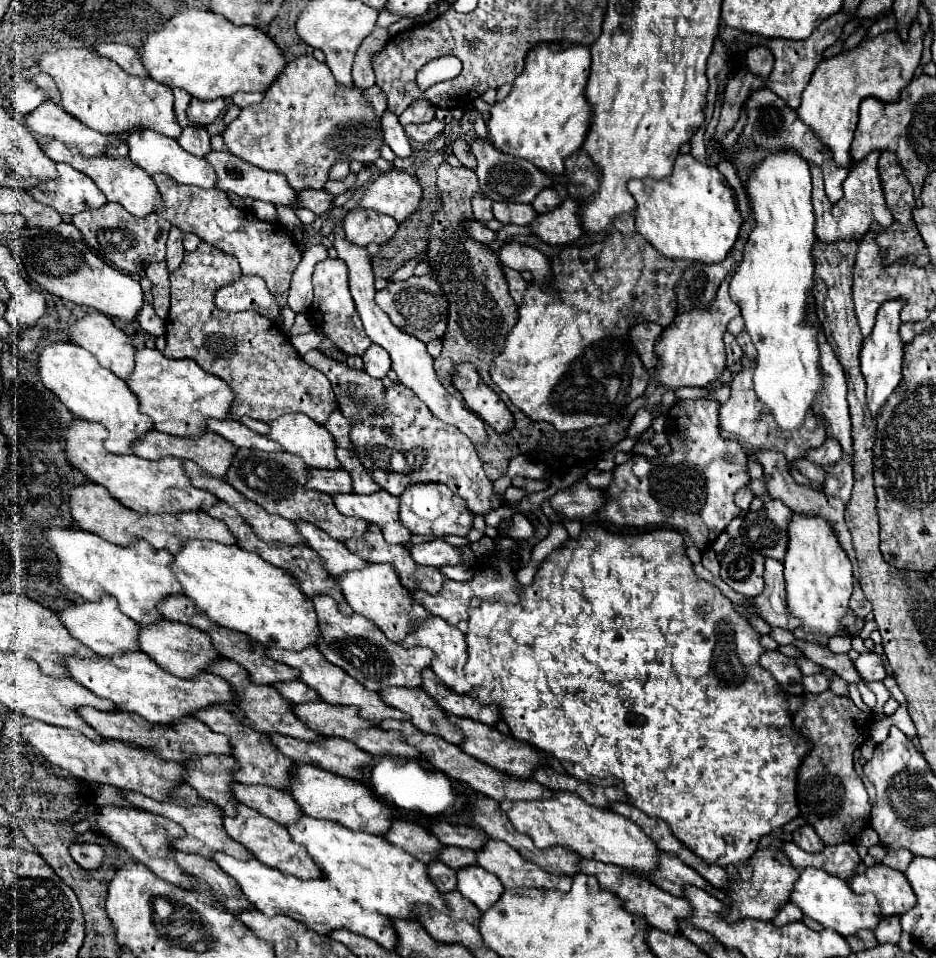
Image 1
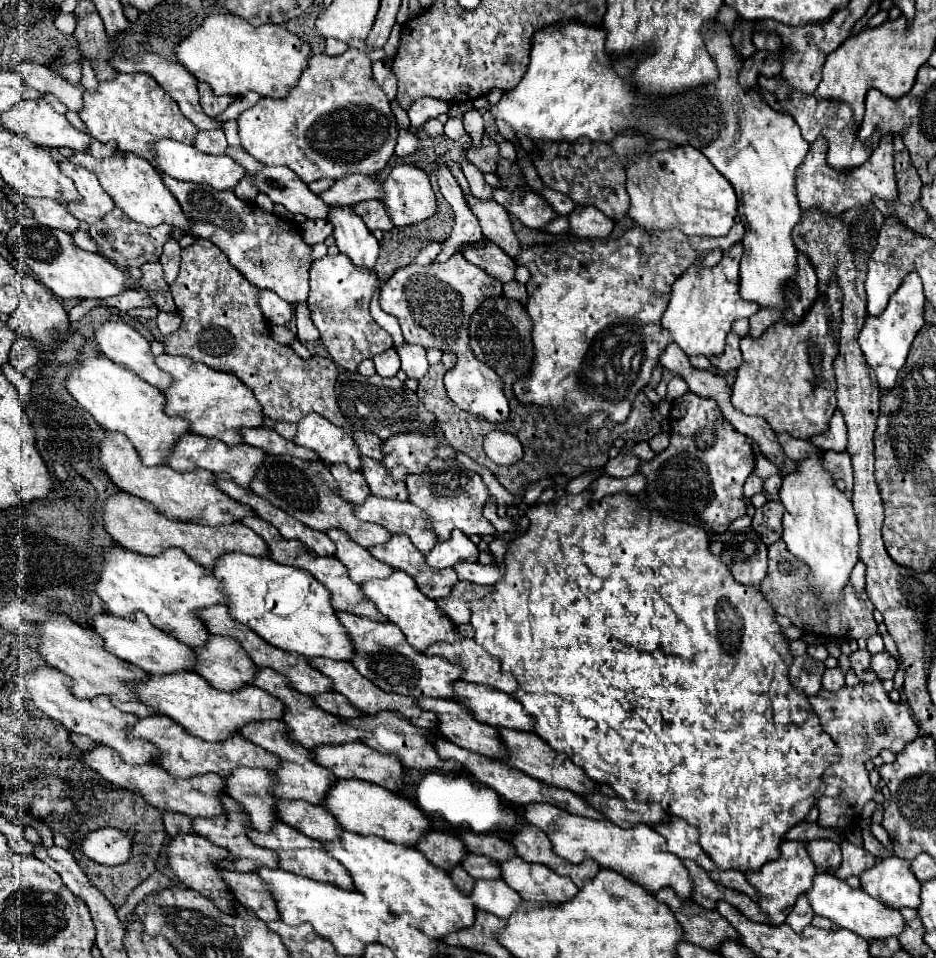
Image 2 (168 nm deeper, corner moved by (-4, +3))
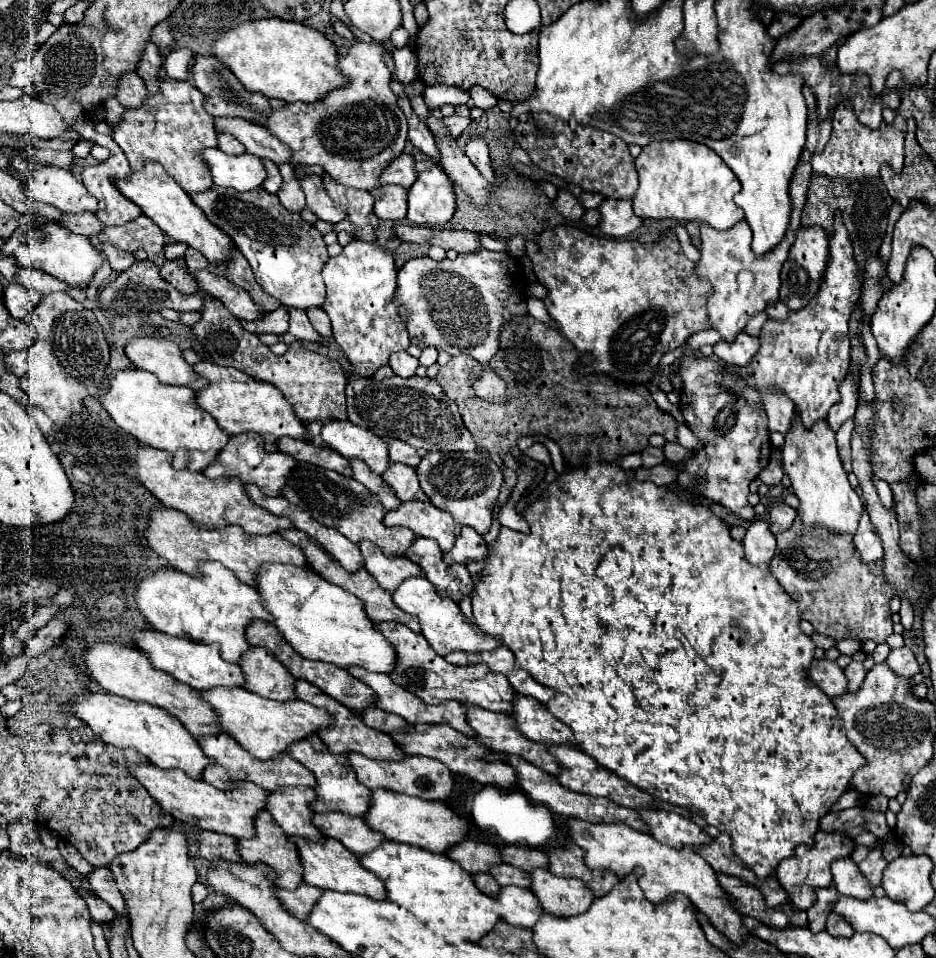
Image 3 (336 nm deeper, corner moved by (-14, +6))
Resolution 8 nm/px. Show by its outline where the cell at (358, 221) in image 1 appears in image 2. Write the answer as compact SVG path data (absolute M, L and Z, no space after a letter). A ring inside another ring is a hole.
M368 200L368 202L362 202L358 206L354 206L356 214L360 214L360 218L364 220L364 224L370 228L370 230L390 230L394 224L390 220L390 216L386 214L386 208L380 200Z

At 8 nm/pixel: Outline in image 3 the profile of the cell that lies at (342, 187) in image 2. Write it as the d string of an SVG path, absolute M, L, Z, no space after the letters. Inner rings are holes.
M402 153L390 167L384 169L380 175L380 185L400 185L400 187L410 187L416 181L416 171L414 171L414 159L408 153Z

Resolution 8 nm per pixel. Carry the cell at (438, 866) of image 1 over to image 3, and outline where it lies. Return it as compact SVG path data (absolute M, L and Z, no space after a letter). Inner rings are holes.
M476 873L472 879L474 879L476 887L478 887L482 893L492 895L492 897L496 897L496 895L498 895L500 885L498 885L498 883L492 879L492 875L488 875L488 873Z

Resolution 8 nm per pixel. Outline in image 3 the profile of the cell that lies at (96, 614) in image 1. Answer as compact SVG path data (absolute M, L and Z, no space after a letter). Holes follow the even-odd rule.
M138 629L138 631L134 631L134 639L136 639L138 649L142 649L148 655L152 667L170 673L174 679L190 685L192 689L202 691L202 689L210 689L216 685L224 685L224 687L242 687L244 685L244 675L242 675L240 667L224 661L220 657L216 645L196 643L188 637L160 633L156 629Z

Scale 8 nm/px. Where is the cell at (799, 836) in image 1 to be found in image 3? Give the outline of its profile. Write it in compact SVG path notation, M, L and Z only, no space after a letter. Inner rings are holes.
M844 857L838 861L832 861L832 875L834 875L834 887L842 895L850 895L854 899L870 899L872 887L860 873L858 865L852 861L852 857Z

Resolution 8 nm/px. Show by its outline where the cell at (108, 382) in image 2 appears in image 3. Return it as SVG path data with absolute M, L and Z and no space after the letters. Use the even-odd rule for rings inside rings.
M118 369L112 373L108 391L100 401L102 401L102 407L108 411L108 415L114 419L114 423L122 427L126 433L130 433L144 445L168 451L172 455L172 467L200 471L214 461L220 447L226 445L228 435L218 427L216 419L210 413L192 405L192 399L194 399L194 391L188 387L162 385L152 373L142 371L142 369Z

